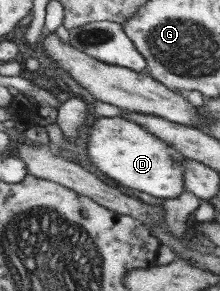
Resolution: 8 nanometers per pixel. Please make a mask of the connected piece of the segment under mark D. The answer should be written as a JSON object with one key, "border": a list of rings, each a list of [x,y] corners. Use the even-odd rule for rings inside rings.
{"border":[[[121,116],[98,117],[90,130],[86,148],[89,160],[119,186],[150,194],[161,201],[184,191],[182,160],[185,158],[158,136],[151,135],[141,123]]]}

